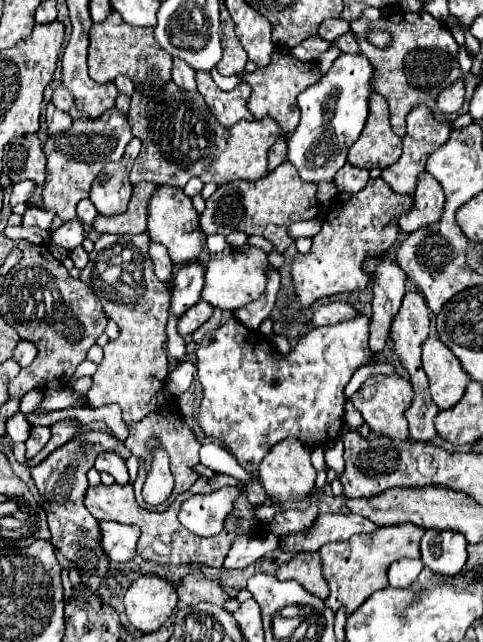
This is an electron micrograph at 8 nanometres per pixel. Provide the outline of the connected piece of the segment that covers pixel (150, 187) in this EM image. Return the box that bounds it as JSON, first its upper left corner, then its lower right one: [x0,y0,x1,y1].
[92,182,156,234]

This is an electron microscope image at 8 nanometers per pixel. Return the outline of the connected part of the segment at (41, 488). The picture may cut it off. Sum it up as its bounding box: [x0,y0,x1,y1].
[30,432,118,592]

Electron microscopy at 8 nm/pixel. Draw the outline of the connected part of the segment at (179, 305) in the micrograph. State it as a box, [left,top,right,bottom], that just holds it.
[170,260,204,316]

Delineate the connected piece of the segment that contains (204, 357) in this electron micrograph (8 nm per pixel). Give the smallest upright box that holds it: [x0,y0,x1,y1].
[196,316,374,472]

